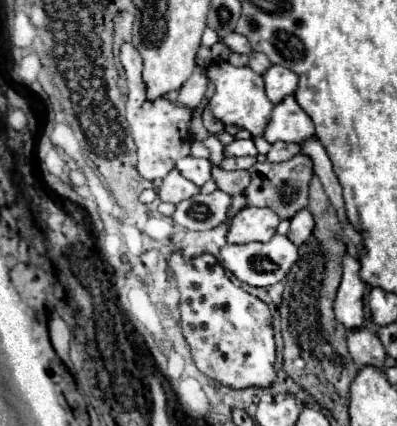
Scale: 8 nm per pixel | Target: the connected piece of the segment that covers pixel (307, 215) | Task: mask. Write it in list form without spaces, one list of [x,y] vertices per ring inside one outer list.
[[[302,209],[298,215],[294,215],[290,219],[290,233],[288,233],[288,239],[294,243],[294,245],[304,245],[312,233],[314,233],[314,227],[316,227],[316,221],[314,221],[314,215],[308,211],[308,209]]]

